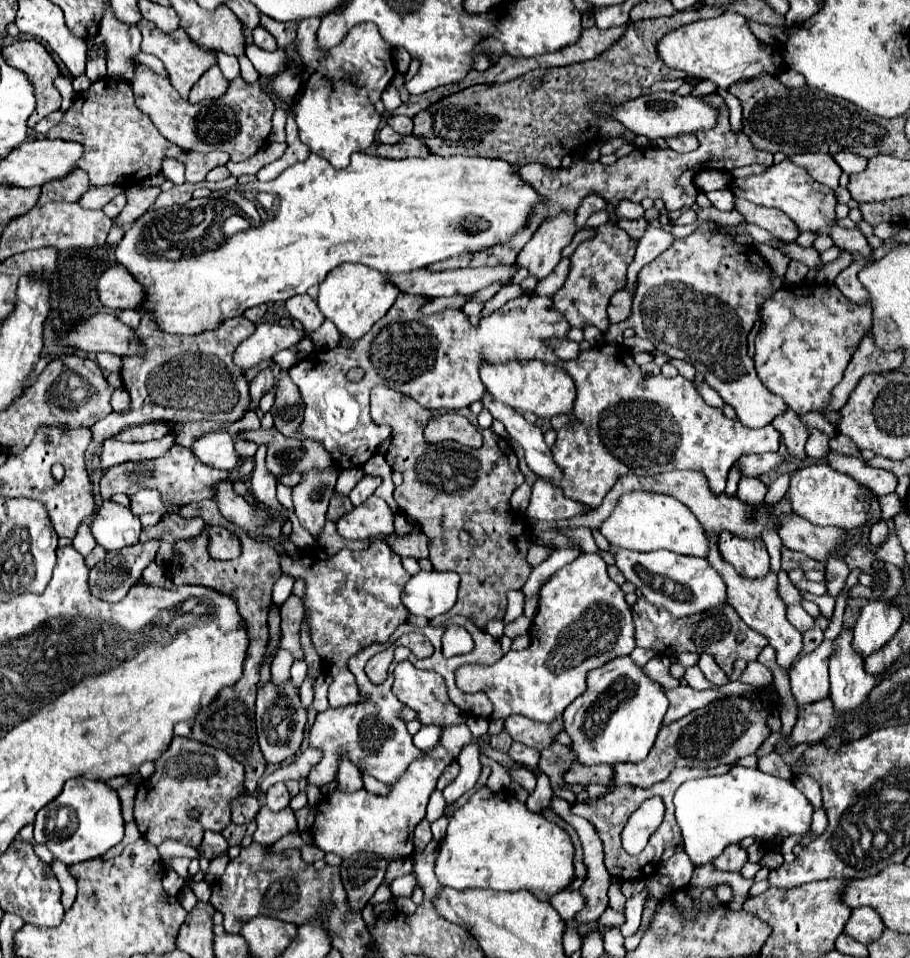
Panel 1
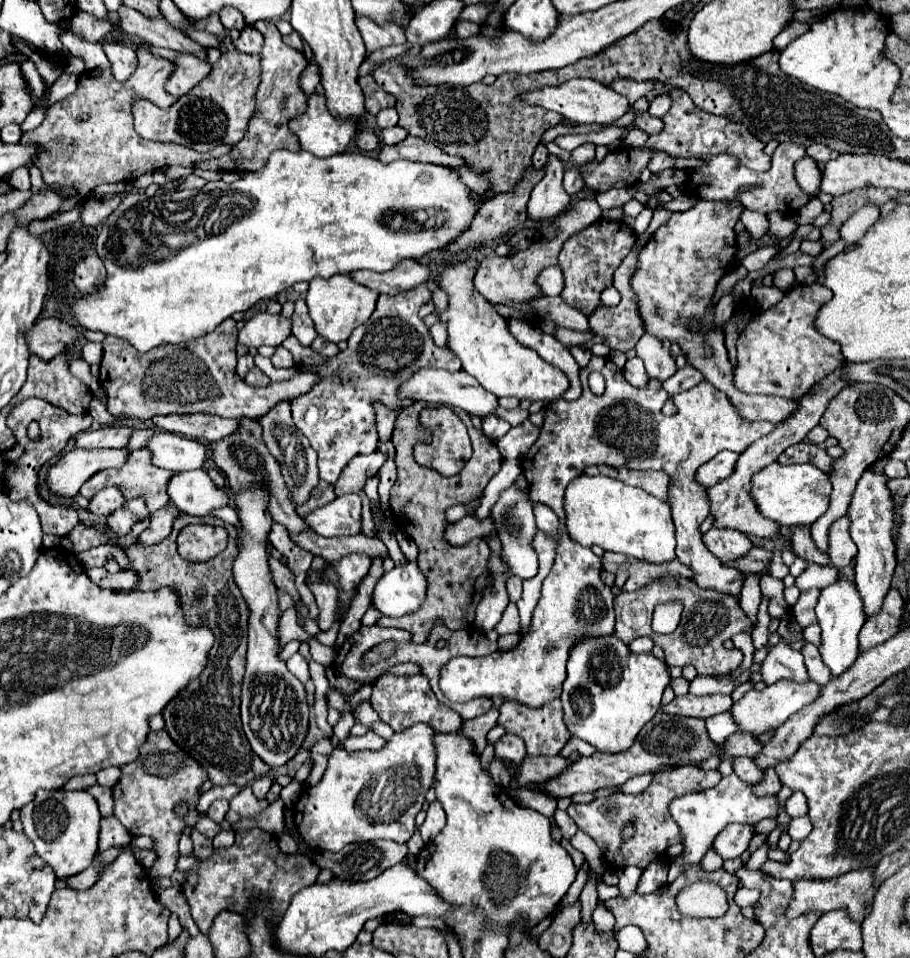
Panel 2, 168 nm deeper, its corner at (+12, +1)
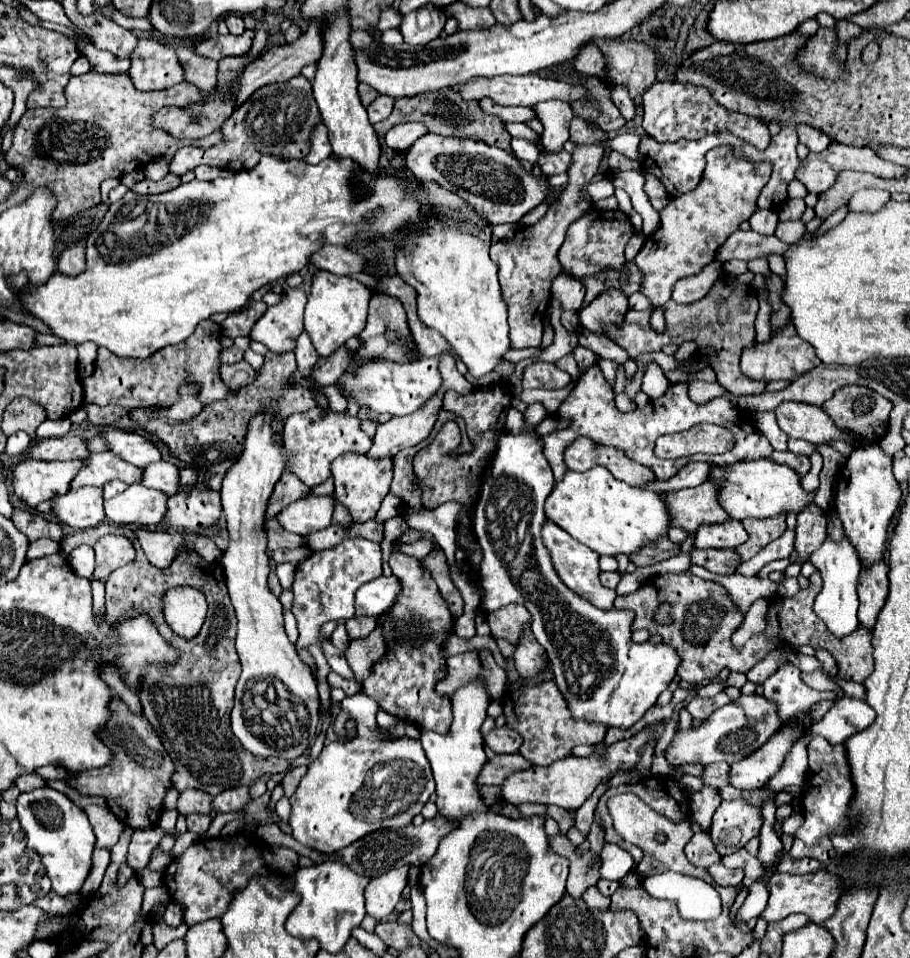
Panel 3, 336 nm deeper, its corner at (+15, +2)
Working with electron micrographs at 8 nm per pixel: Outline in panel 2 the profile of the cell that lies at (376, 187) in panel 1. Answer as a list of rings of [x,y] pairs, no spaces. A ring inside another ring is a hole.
[[[276,150],[276,152],[272,152],[272,156],[268,158],[268,164],[262,170],[250,172],[232,184],[218,180],[218,182],[208,182],[200,190],[180,190],[180,248],[170,248],[168,244],[160,244],[156,240],[156,232],[152,232],[152,220],[146,222],[146,220],[142,220],[142,214],[138,216],[138,192],[124,198],[122,204],[116,208],[116,212],[112,212],[112,216],[102,224],[102,232],[98,236],[96,250],[108,270],[108,280],[106,280],[104,288],[100,288],[96,294],[80,296],[80,298],[72,300],[70,314],[72,314],[72,320],[76,326],[126,338],[138,352],[148,352],[160,344],[180,344],[180,342],[196,340],[200,336],[206,336],[208,332],[214,332],[218,328],[218,324],[222,320],[230,318],[234,312],[244,312],[244,310],[252,308],[258,300],[264,300],[264,298],[270,300],[276,294],[292,288],[296,282],[302,282],[302,280],[310,282],[318,276],[330,278],[334,274],[350,274],[350,272],[364,270],[364,268],[384,272],[384,270],[400,264],[400,260],[420,258],[434,250],[440,250],[440,248],[448,246],[450,242],[454,242],[462,232],[466,232],[472,226],[472,220],[476,218],[482,202],[484,202],[484,198],[480,194],[472,192],[460,180],[456,170],[442,166],[442,164],[438,164],[438,166],[436,164],[418,164],[418,162],[410,162],[410,160],[396,160],[390,164],[382,164],[380,160],[376,160],[368,154],[362,154],[362,152],[340,152],[330,158],[316,158],[304,150],[298,150],[298,152]],[[230,216],[236,216],[238,220],[234,224],[230,224],[228,228],[218,228]]]

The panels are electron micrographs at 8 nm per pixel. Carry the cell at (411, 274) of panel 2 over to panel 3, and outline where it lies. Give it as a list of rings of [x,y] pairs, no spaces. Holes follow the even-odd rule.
[[[321,247],[321,251],[315,251],[309,259],[309,265],[315,265],[317,269],[335,273],[335,275],[349,275],[349,273],[361,273],[365,267],[365,261],[343,247]]]

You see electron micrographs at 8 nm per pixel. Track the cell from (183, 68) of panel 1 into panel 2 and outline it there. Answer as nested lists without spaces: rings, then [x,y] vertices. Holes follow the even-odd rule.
[[[146,44],[138,46],[136,54],[140,58],[140,66],[128,82],[118,82],[112,76],[110,68],[82,72],[78,90],[72,96],[52,104],[44,122],[38,128],[26,132],[20,140],[22,144],[44,146],[46,152],[38,154],[34,166],[40,168],[48,186],[60,184],[60,192],[70,192],[70,188],[76,186],[72,200],[66,200],[62,210],[70,210],[80,200],[88,198],[88,194],[100,184],[134,182],[138,176],[166,166],[196,168],[196,162],[226,154],[232,148],[222,146],[210,152],[196,152],[178,144],[160,144],[138,136],[134,131],[133,116],[130,112],[132,100],[148,98],[158,106],[170,106],[177,98],[168,94],[164,88],[168,76],[174,72],[174,62],[162,56],[154,56]]]

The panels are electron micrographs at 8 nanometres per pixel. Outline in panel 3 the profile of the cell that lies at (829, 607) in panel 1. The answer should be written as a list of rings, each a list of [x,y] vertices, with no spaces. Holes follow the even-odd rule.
[[[817,649],[817,651],[815,651],[815,657],[821,661],[821,665],[823,665],[823,671],[825,671],[825,673],[829,673],[831,677],[835,677],[835,675],[837,675],[835,659],[833,659],[825,649]]]

